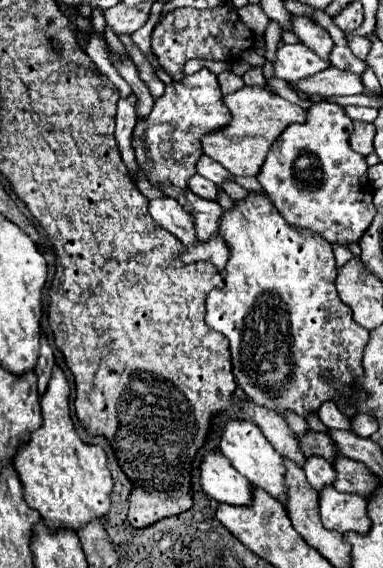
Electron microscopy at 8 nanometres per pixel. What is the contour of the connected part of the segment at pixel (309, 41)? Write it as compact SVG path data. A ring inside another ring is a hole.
M294 16L292 26L294 26L294 34L300 38L304 46L314 50L322 60L328 60L334 42L324 28L314 24L310 18L300 18L300 16Z

